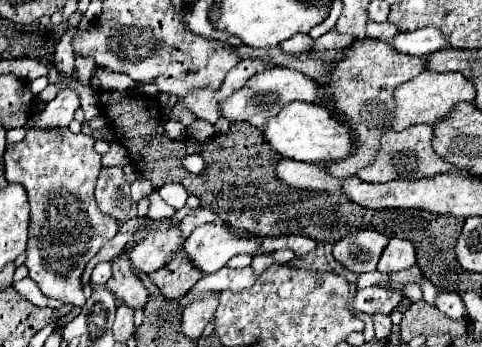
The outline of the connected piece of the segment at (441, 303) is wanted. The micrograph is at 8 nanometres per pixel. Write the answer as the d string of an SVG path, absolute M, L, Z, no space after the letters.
M439 293L437 307L451 319L465 317L465 305L457 293Z

